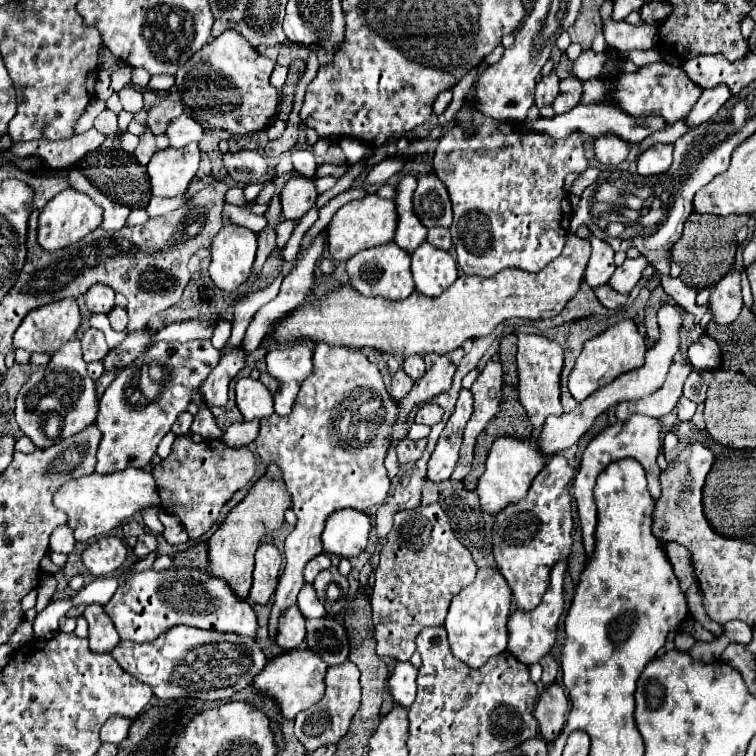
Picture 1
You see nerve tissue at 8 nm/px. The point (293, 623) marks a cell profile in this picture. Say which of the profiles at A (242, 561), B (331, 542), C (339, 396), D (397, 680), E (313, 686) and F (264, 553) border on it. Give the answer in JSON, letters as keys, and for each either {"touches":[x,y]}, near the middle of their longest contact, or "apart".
{"A":"apart","B":"apart","C":{"touches":[277,620]},"D":"apart","E":{"touches":[290,650]},"F":"apart"}

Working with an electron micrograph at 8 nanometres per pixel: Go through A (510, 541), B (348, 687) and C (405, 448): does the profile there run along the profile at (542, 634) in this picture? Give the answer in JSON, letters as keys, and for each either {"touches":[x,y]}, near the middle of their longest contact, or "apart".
{"A":{"touches":[545,590]},"B":"apart","C":"apart"}

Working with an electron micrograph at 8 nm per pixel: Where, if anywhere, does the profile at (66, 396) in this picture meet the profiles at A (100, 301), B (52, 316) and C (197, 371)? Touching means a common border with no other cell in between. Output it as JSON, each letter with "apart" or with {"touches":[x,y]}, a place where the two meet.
{"A":"apart","B":{"touches":[62,345]},"C":{"touches":[97,411]}}

